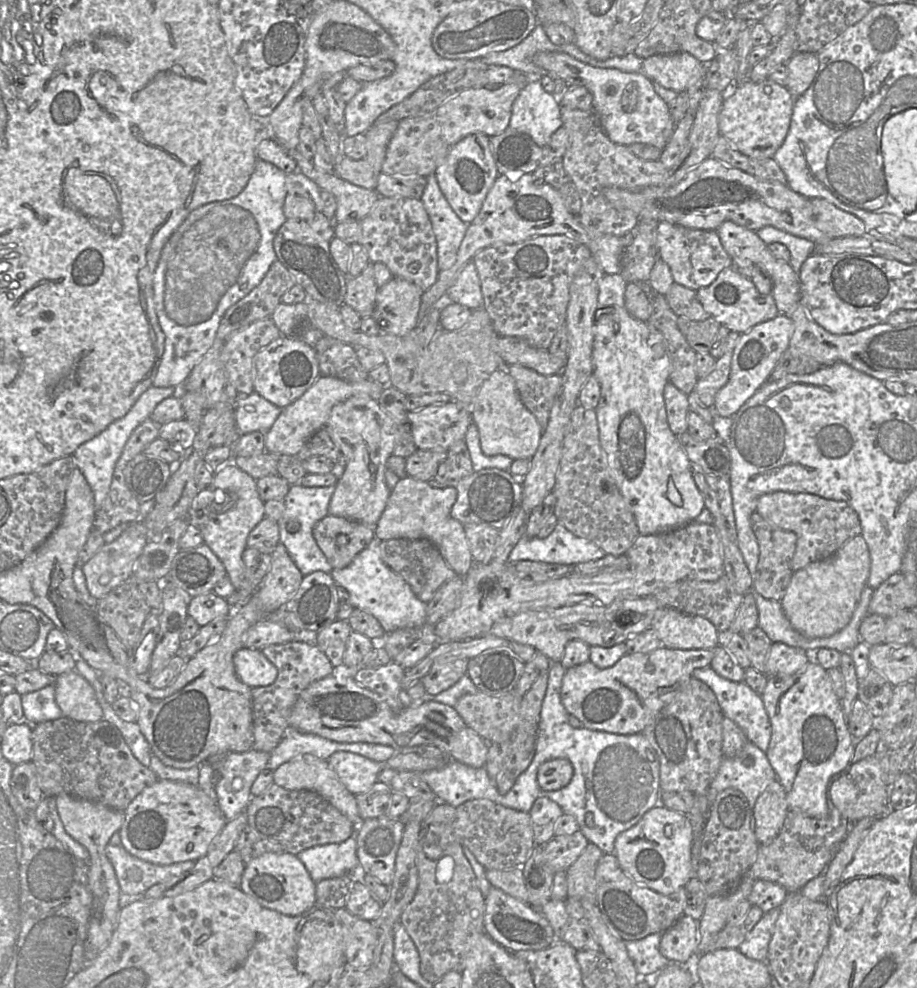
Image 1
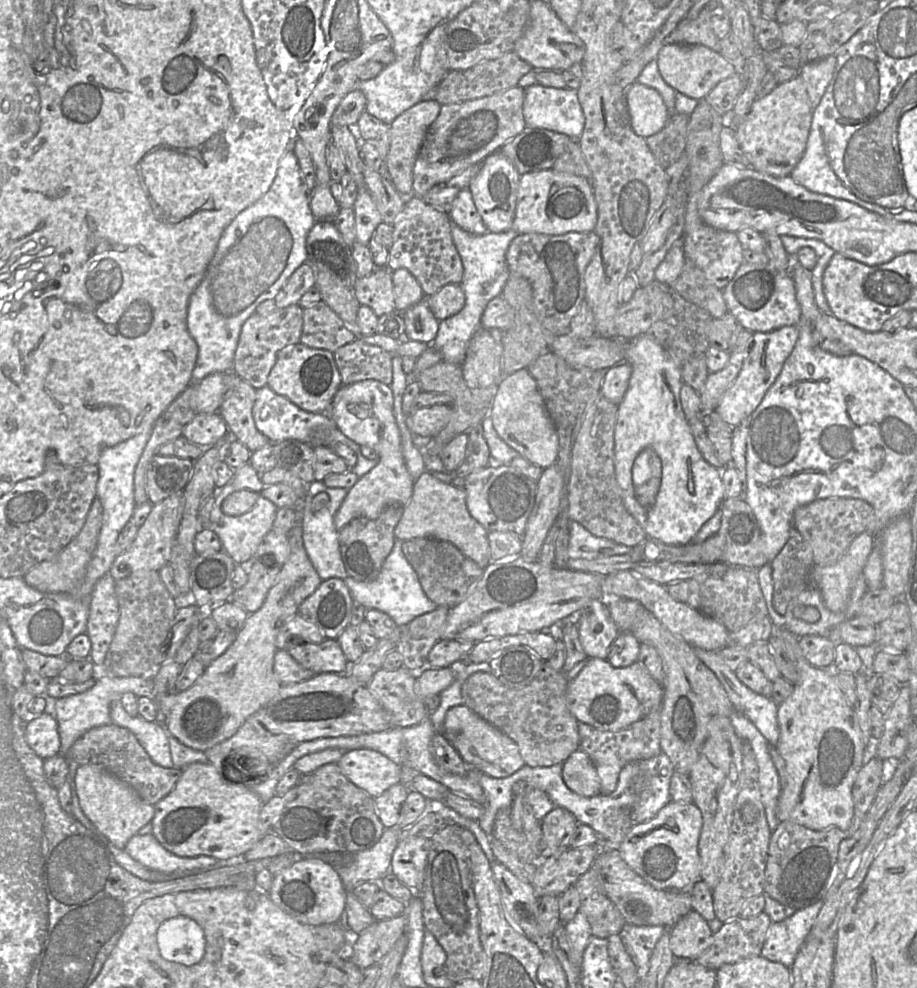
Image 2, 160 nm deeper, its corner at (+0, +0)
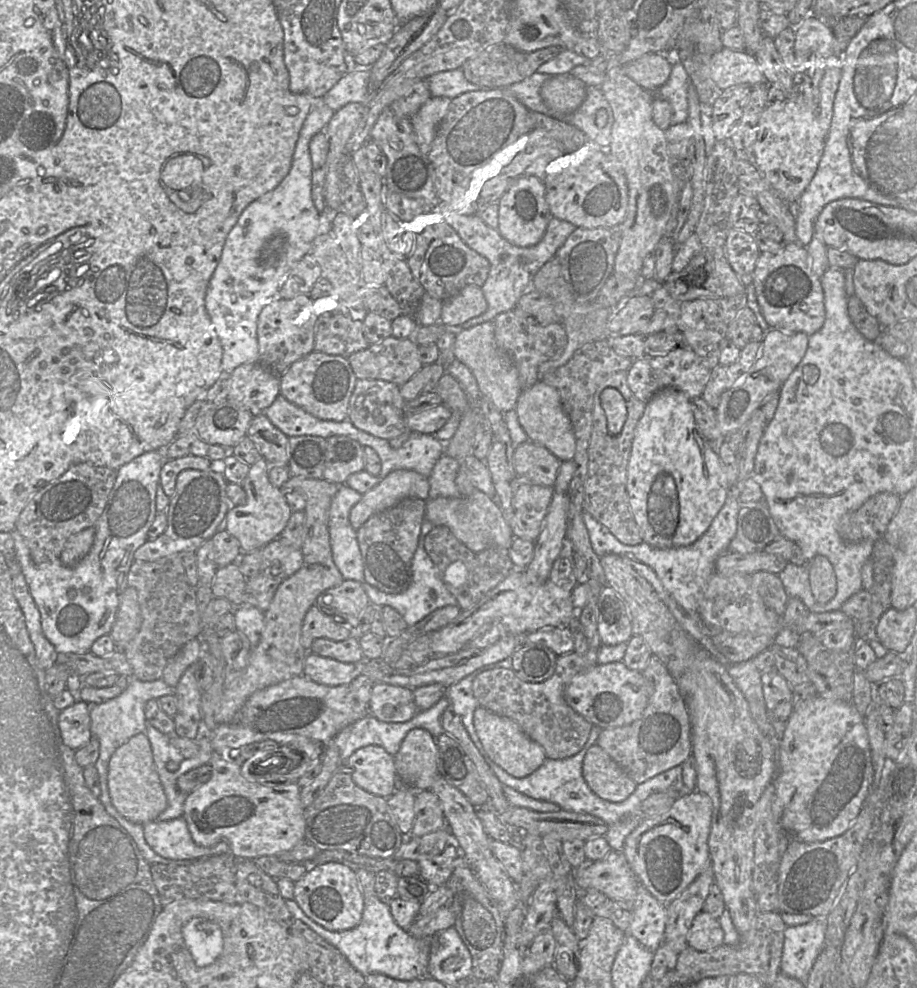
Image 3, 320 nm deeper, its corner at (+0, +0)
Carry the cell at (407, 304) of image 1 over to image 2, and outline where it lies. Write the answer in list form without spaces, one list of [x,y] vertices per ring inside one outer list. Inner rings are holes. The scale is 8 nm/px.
[[[426,298],[402,313],[405,322],[404,333],[411,341],[431,344],[438,331],[439,321],[434,317]]]

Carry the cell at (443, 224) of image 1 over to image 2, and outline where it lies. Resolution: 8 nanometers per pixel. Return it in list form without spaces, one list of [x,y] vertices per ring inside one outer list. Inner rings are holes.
[[[467,189],[457,195],[447,215],[450,221],[466,232],[474,235],[482,235],[487,232],[472,195]]]

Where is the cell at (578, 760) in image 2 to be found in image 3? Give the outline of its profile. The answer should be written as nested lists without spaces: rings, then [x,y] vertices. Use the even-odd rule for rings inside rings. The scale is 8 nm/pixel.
[[[599,745],[590,747],[584,757],[582,773],[590,789],[612,802],[627,799],[637,783]]]

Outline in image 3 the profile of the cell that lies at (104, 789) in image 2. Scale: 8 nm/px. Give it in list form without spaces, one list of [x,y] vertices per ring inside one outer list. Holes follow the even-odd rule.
[[[144,733],[131,737],[111,756],[107,785],[112,805],[126,820],[146,824],[166,808],[167,796],[157,773],[150,741]]]

